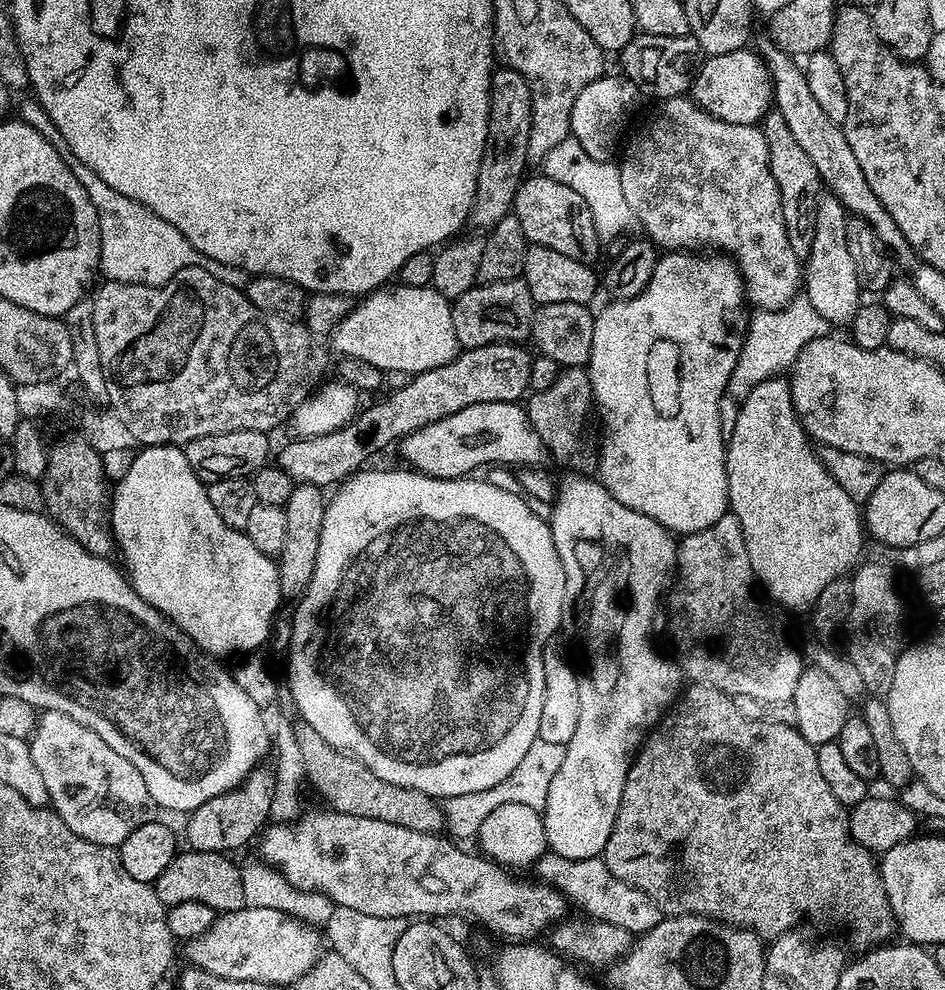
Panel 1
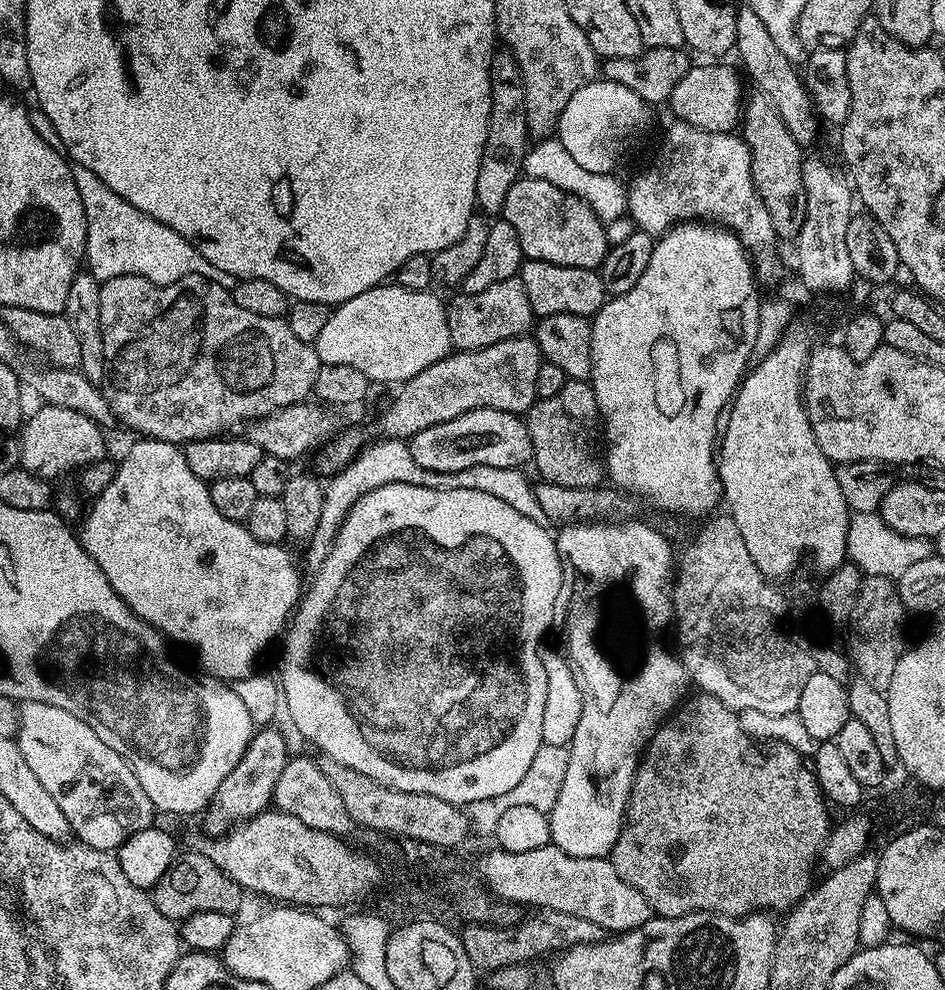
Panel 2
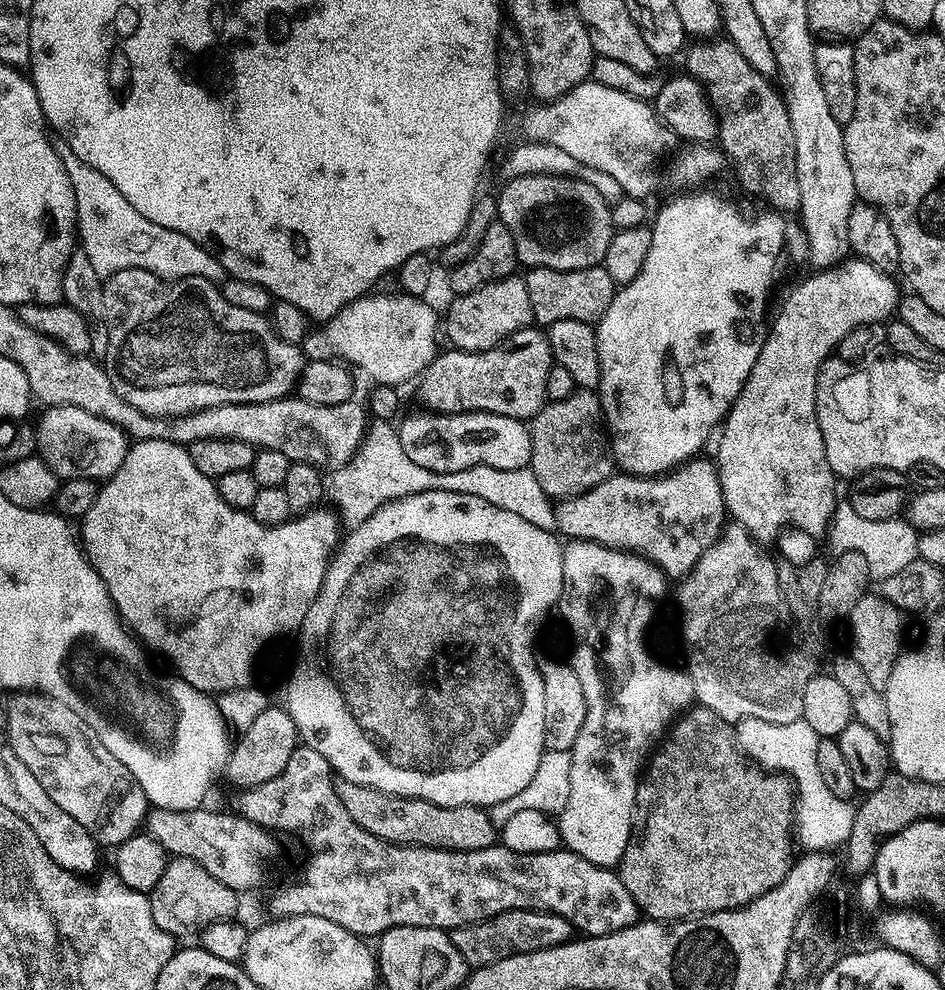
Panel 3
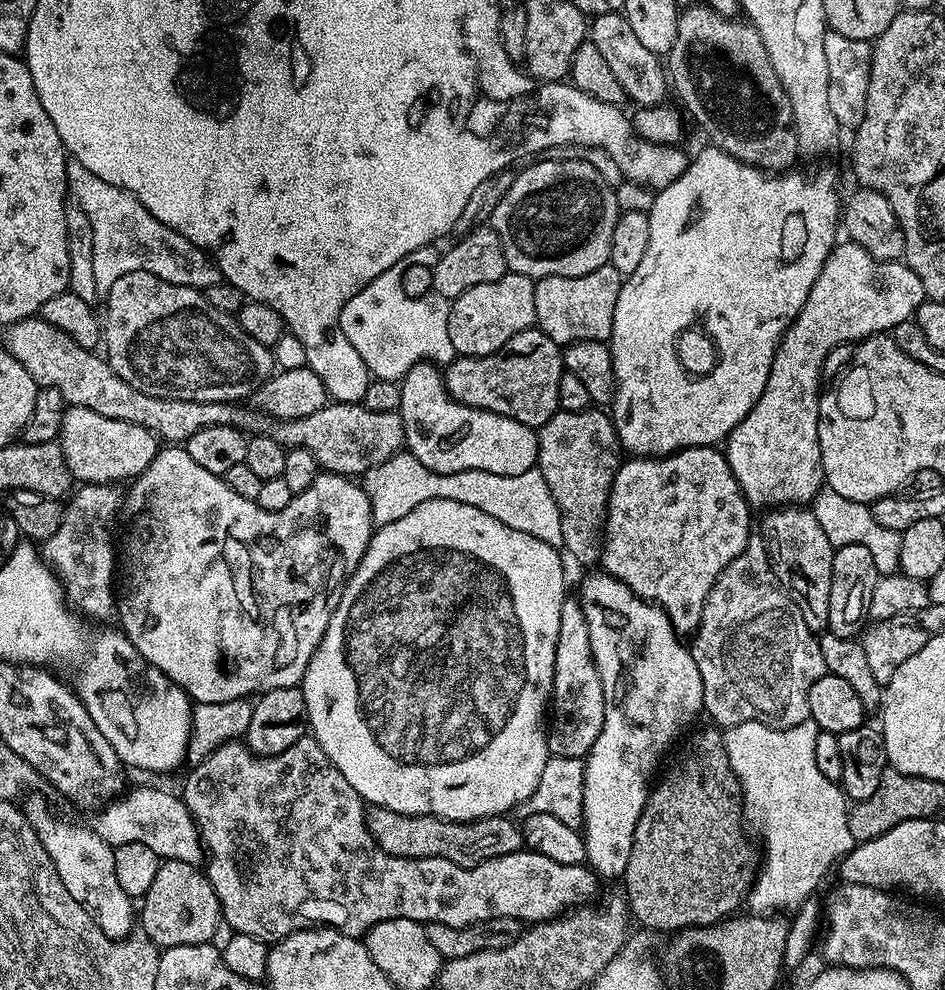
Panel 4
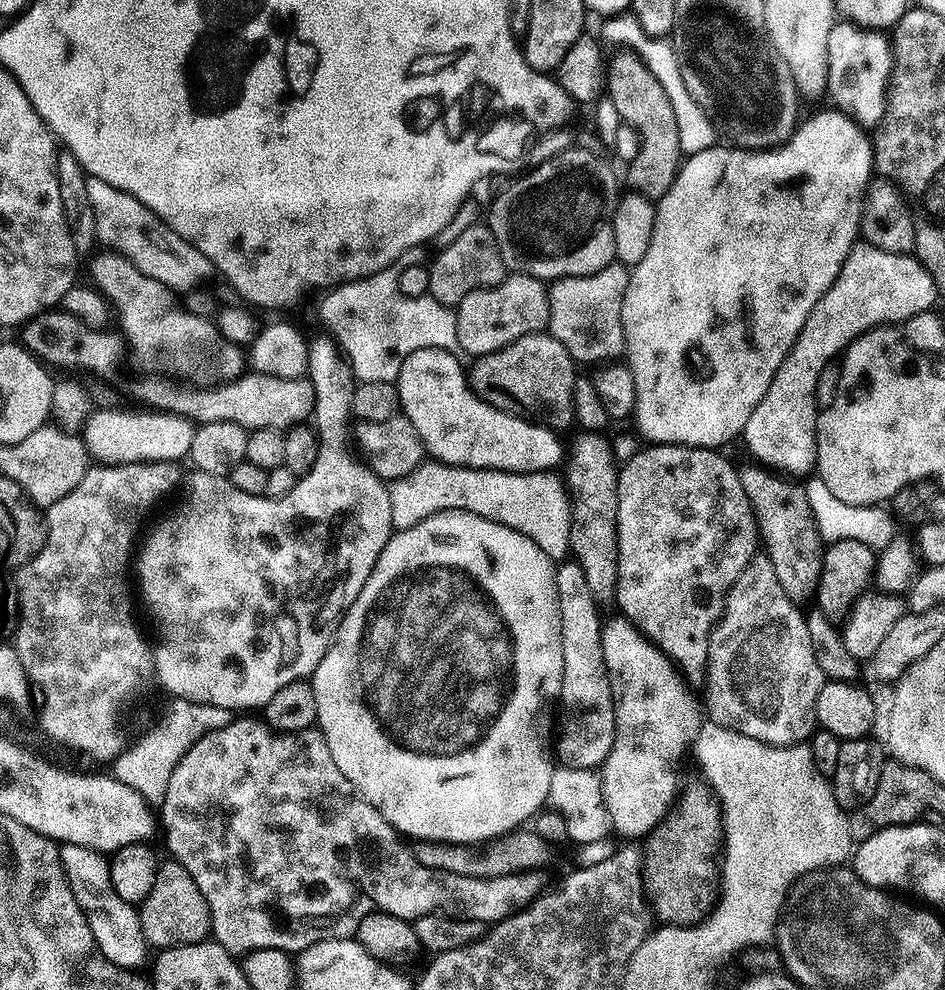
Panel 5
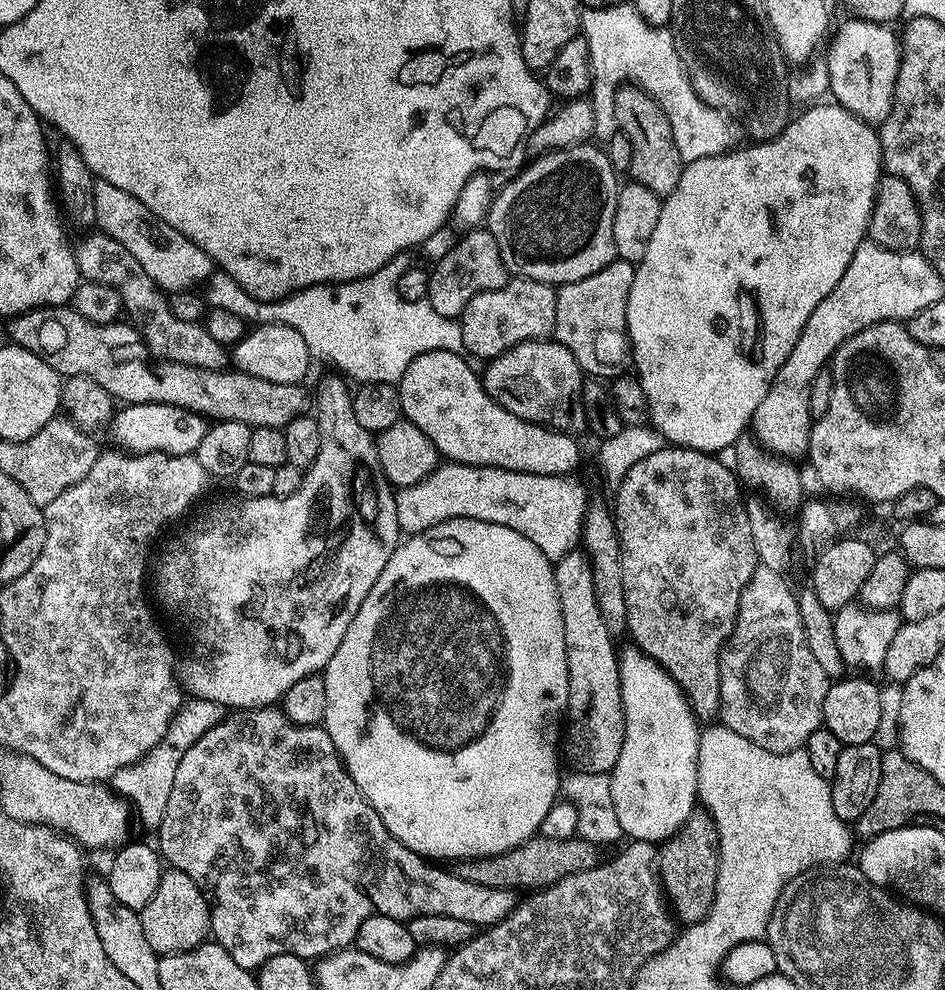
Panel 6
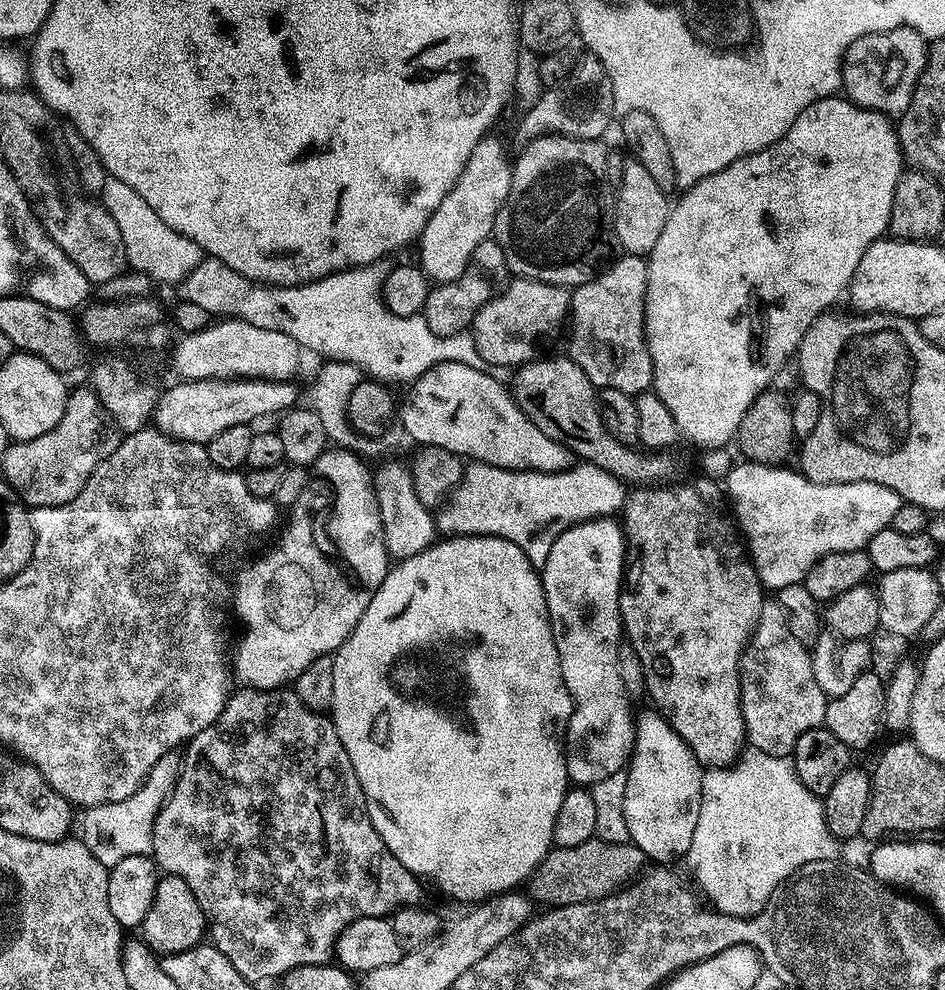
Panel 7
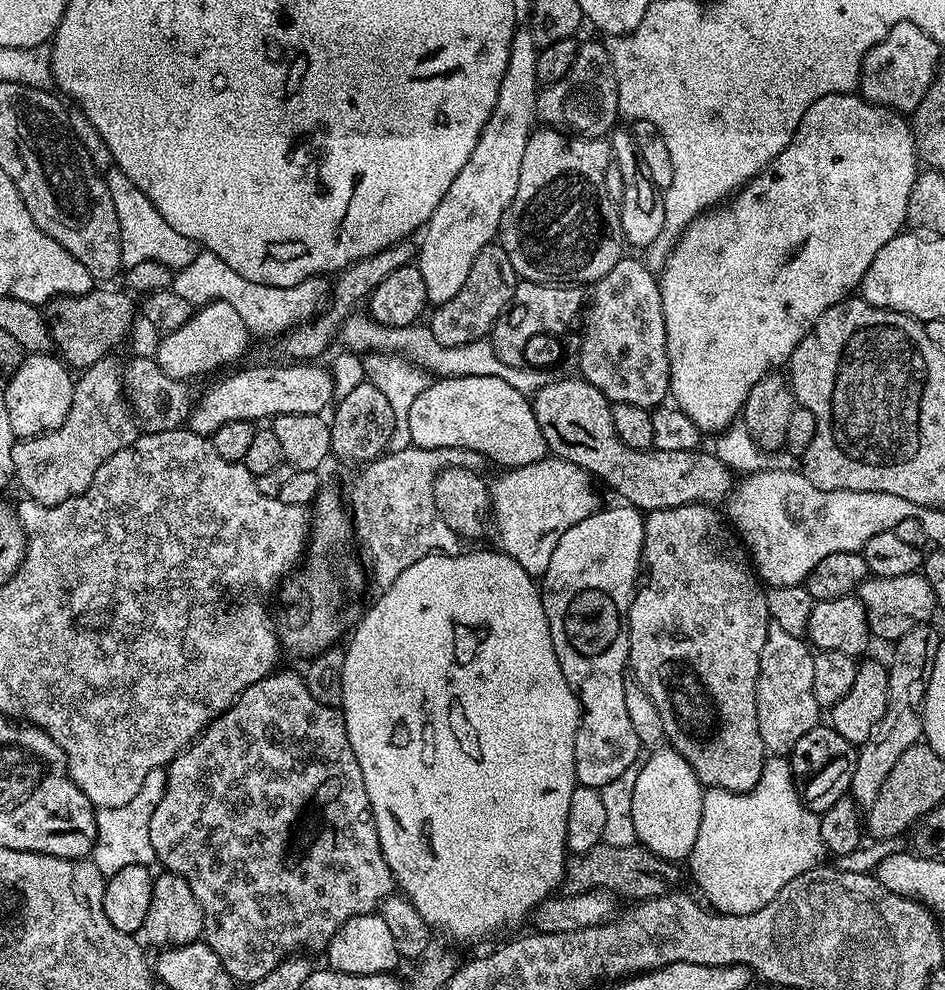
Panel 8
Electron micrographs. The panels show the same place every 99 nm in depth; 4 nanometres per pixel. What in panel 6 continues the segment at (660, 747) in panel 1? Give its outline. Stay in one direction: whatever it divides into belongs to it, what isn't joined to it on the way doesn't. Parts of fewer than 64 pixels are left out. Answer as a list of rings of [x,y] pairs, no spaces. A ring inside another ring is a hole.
[[[693,814],[680,831],[658,848],[658,871],[671,909],[685,925],[699,924],[707,917],[716,897],[716,875],[720,858],[714,825],[707,815]]]

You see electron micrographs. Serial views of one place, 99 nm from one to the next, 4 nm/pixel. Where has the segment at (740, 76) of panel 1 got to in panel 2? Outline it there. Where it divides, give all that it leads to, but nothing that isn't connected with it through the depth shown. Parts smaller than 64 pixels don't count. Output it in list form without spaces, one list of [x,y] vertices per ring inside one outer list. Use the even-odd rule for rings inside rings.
[[[724,62],[700,63],[704,64],[698,65],[697,68],[696,65],[689,67],[682,82],[674,86],[670,101],[671,115],[677,120],[685,120],[690,126],[707,132],[733,131],[741,117],[742,101],[745,99],[744,88],[740,85],[741,73],[739,71],[736,73],[734,69],[720,64]]]

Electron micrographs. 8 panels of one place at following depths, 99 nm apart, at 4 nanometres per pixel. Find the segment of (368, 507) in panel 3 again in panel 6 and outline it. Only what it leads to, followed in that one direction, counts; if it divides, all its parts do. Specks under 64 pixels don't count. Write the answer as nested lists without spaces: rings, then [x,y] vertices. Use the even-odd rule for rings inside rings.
[[[441,463],[431,475],[395,493],[401,533],[425,532],[447,520],[474,519],[510,526],[522,538],[530,538],[553,562],[581,543],[584,520],[590,511],[588,492],[575,475],[543,476],[477,464]]]

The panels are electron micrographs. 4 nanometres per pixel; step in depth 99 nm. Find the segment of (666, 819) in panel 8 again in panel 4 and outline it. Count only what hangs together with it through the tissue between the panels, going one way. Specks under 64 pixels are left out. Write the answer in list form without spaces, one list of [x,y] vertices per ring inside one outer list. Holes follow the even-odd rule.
[[[597,570],[581,582],[578,602],[588,602],[584,612],[590,612],[590,620],[596,628],[604,628],[606,622],[608,626],[614,626],[608,636],[606,632],[598,638],[590,636],[590,650],[602,654],[598,656],[604,660],[602,670],[598,670],[602,672],[601,680],[616,684],[618,690],[626,690],[618,692],[624,700],[612,718],[604,716],[602,730],[584,760],[582,835],[588,851],[586,860],[597,877],[612,880],[615,876],[616,879],[623,877],[626,862],[630,862],[634,830],[648,801],[652,771],[661,767],[664,751],[679,738],[680,731],[696,715],[704,712],[704,691],[696,659],[685,645],[684,648],[680,645],[681,637],[664,611],[635,596],[630,586],[603,570]],[[648,640],[652,640],[654,650]],[[628,646],[630,650],[626,650]],[[618,652],[624,664],[626,652],[640,652],[644,662],[642,666],[634,666],[634,672],[628,672],[630,676],[620,676],[620,662],[604,658],[606,654],[610,656]]]

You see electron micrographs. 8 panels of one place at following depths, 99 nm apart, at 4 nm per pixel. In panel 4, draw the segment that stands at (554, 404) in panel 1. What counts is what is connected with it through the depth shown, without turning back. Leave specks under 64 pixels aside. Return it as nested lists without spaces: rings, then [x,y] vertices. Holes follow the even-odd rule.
[[[589,406],[581,412],[556,412],[536,432],[538,442],[538,458],[536,467],[540,469],[542,478],[546,478],[546,486],[550,486],[550,494],[554,494],[554,502],[560,507],[562,518],[563,551],[569,552],[580,564],[592,564],[602,556],[602,533],[604,519],[608,517],[608,499],[612,493],[612,483],[622,463],[622,449],[616,427],[612,424],[611,415],[596,406]]]

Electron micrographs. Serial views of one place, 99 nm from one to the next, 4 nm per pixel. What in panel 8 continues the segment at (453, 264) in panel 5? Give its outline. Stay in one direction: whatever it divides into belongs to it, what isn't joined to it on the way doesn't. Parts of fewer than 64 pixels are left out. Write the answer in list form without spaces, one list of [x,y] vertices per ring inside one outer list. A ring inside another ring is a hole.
[[[498,242],[482,246],[482,250],[478,250],[478,258],[474,258],[474,266],[470,266],[470,274],[466,274],[462,290],[458,290],[450,302],[442,302],[431,309],[430,331],[434,338],[438,338],[442,346],[466,346],[475,340],[485,339],[496,320],[512,303],[517,283],[516,271],[514,266],[510,266],[510,258],[504,247]]]

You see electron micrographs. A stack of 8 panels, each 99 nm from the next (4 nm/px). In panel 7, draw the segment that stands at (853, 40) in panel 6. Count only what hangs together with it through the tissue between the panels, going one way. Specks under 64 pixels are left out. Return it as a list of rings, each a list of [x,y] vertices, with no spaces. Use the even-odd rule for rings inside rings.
[[[895,28],[889,32],[860,36],[844,51],[843,95],[859,108],[899,118],[910,106],[910,98],[920,82],[927,57],[928,44],[924,36],[913,28]]]

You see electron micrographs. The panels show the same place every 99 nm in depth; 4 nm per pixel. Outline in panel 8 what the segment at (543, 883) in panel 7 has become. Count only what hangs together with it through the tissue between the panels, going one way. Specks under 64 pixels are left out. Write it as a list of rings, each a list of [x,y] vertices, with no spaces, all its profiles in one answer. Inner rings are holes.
[[[601,842],[594,846],[594,850],[586,850],[586,854],[567,857],[562,888],[568,894],[607,888],[615,890],[621,897],[636,896],[632,898],[637,901],[647,900],[649,896],[665,896],[677,887],[676,879],[679,878],[680,872],[676,868],[679,867],[673,861],[655,856],[639,842],[621,848]]]

